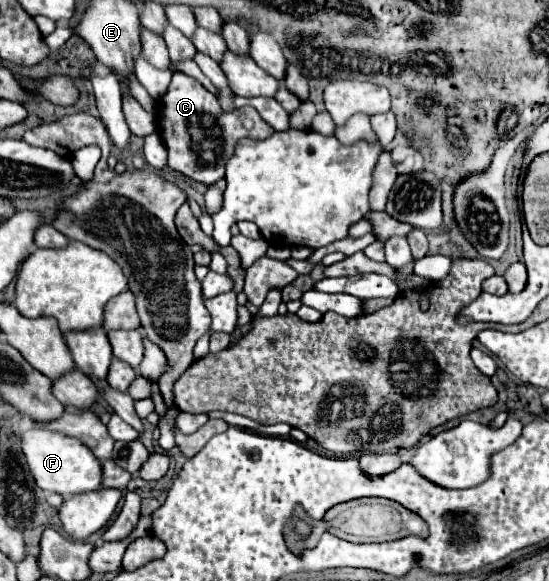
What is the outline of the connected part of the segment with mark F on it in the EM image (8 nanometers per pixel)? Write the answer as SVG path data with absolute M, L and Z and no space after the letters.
M33 427L21 435L21 447L27 457L31 475L41 489L59 493L63 497L103 489L101 461L95 459L95 455L91 455L91 451L87 451L87 447L83 447L83 443L79 443L77 439Z

